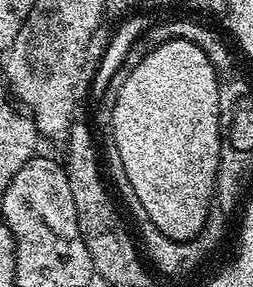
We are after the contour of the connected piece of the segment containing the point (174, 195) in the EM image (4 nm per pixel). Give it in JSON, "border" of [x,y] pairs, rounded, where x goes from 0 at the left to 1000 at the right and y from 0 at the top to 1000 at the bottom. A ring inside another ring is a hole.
{"border":[[[680,136],[593,171],[478,303],[435,446],[458,523],[474,523],[490,564],[510,666],[530,666],[526,693],[565,721],[581,760],[668,836],[763,836],[814,780],[814,749],[838,735],[862,547],[885,505],[862,429],[858,265],[791,164]]]}

